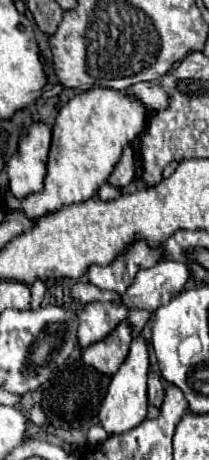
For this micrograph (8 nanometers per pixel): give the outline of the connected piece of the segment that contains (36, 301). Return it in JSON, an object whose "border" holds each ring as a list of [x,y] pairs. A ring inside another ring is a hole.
{"border":[[[36,280],[34,286],[32,286],[32,308],[40,308],[42,304],[42,298],[44,298],[44,290],[46,290],[46,284],[42,280]]]}

